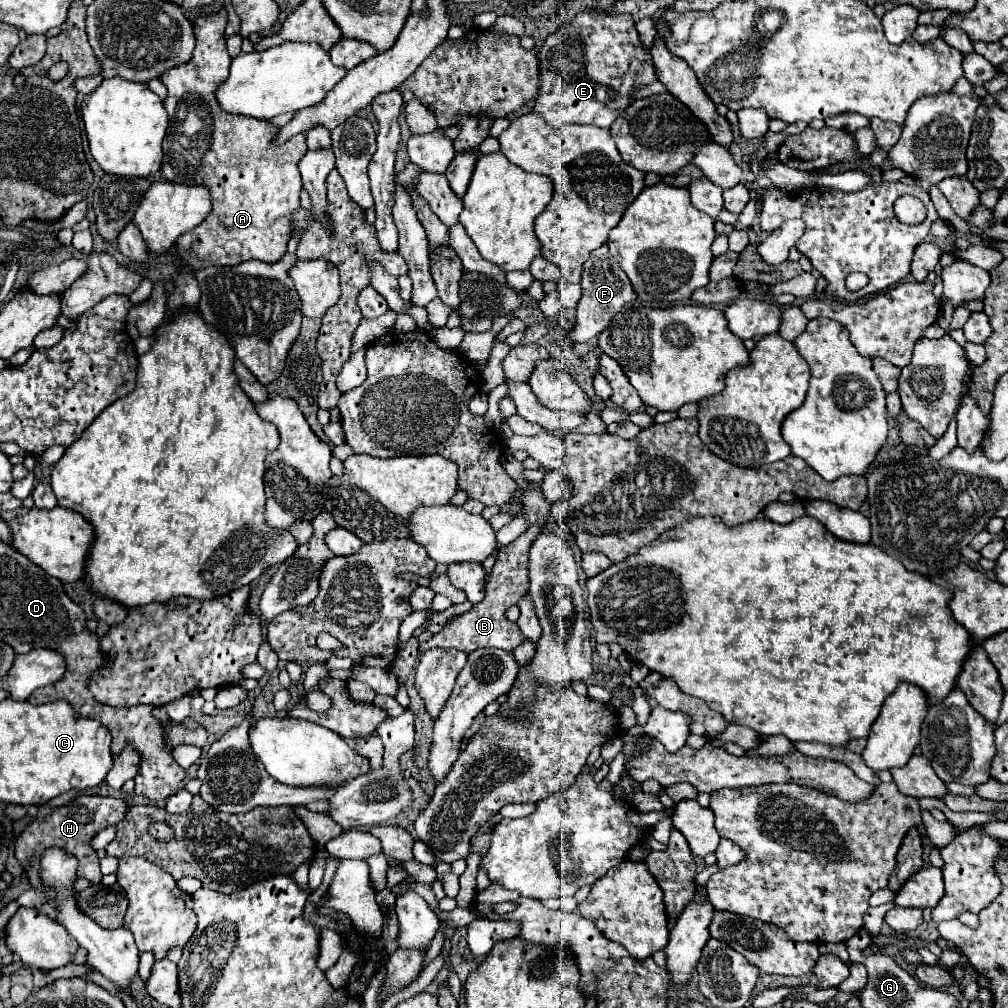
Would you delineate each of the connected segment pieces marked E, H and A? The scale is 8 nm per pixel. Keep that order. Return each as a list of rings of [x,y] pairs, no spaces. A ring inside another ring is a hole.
[[[600,9],[584,11],[574,17],[574,21],[566,27],[560,27],[556,33],[548,35],[538,53],[540,59],[540,75],[542,87],[536,99],[534,111],[542,115],[548,125],[562,127],[562,125],[596,125],[596,127],[610,127],[616,121],[616,115],[630,105],[630,93],[638,85],[646,85],[656,81],[656,73],[652,67],[650,51],[644,51],[638,39],[638,31],[632,25],[628,15],[602,15]]]
[[[78,795],[68,805],[56,807],[52,813],[48,813],[42,819],[36,819],[34,823],[30,823],[18,835],[14,853],[16,853],[18,863],[24,867],[32,889],[40,891],[40,883],[42,883],[42,879],[40,879],[40,857],[50,847],[58,847],[58,849],[64,849],[64,851],[72,853],[78,859],[76,875],[88,879],[90,883],[100,883],[102,873],[100,873],[100,865],[98,865],[98,855],[96,855],[96,851],[90,849],[90,839],[98,831],[122,821],[124,813],[126,813],[126,803],[122,799],[100,797],[100,795]]]
[[[220,11],[218,15],[206,15],[198,17],[194,21],[196,31],[196,49],[188,65],[176,67],[160,79],[168,87],[168,97],[164,101],[164,107],[168,111],[168,131],[164,137],[164,161],[160,167],[160,177],[170,183],[180,183],[180,155],[188,155],[188,175],[194,177],[198,185],[208,187],[212,197],[212,211],[204,219],[196,231],[190,231],[188,235],[182,235],[176,245],[178,257],[190,267],[190,269],[204,269],[210,265],[238,265],[250,259],[262,261],[262,263],[274,263],[286,253],[288,239],[292,235],[292,219],[294,213],[300,207],[300,191],[302,191],[302,177],[298,171],[298,161],[306,153],[304,135],[292,137],[288,143],[280,147],[272,147],[272,135],[276,135],[278,127],[268,125],[262,119],[242,117],[242,115],[224,115],[220,111],[220,105],[216,103],[216,87],[228,77],[230,67],[230,55],[226,51],[226,39],[224,39],[224,27],[226,27],[226,11]]]

